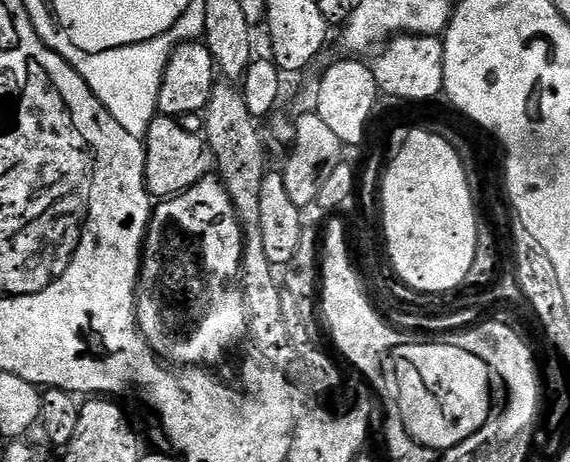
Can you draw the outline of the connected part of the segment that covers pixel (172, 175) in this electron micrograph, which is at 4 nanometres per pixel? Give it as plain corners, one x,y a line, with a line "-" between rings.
155,116
144,138
146,146
146,189
151,198
176,197
188,191
196,183
215,172
214,152
210,150
205,136
189,133
181,120
173,117

